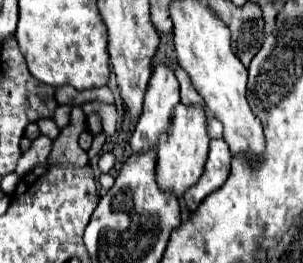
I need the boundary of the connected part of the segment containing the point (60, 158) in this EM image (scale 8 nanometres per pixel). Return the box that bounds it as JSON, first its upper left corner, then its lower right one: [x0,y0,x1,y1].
[49,108,89,166]

